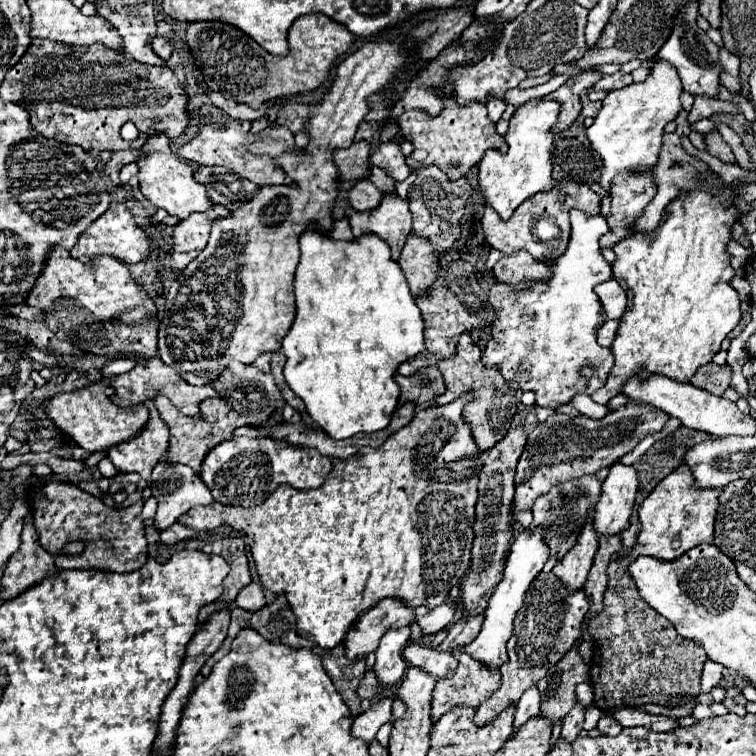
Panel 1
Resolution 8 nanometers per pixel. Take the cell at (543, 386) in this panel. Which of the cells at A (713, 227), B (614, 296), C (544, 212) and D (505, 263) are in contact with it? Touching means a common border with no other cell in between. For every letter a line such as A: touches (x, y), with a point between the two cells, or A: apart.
A: touches (612, 366)
B: touches (599, 298)
C: touches (570, 229)
D: touches (530, 279)

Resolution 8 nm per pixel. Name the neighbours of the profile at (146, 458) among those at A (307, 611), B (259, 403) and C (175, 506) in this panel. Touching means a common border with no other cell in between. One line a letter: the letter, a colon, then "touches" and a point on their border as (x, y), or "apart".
A: apart
B: touches (163, 423)
C: touches (152, 468)

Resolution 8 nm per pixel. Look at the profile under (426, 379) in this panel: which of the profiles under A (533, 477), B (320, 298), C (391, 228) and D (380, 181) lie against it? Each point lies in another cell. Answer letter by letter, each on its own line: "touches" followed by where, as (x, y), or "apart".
A: apart
B: touches (399, 388)
C: apart
D: apart

